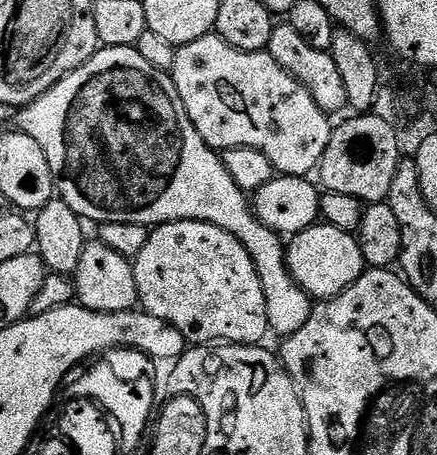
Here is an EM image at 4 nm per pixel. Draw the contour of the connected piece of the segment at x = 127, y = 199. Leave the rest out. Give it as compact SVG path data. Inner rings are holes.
M100 47L95 56L89 58L89 62L85 62L77 70L73 70L65 78L58 80L42 98L33 101L32 104L24 104L22 108L18 109L17 116L19 116L18 131L29 134L29 138L33 138L33 142L37 142L37 146L41 146L45 150L45 158L49 158L49 170L55 176L55 187L58 195L84 221L90 222L92 220L92 225L95 226L109 222L133 222L134 224L158 226L176 224L178 220L196 220L217 226L237 237L245 246L245 250L249 250L249 258L253 258L255 269L261 278L261 290L265 290L268 329L274 335L276 332L279 338L286 338L297 330L301 330L301 326L305 326L313 307L313 300L307 295L306 290L295 281L287 268L287 250L284 237L269 230L269 226L265 226L257 219L248 193L242 192L237 186L237 182L233 182L233 178L229 178L229 170L225 170L222 155L216 149L208 146L201 138L201 134L197 134L193 122L189 122L185 102L181 102L181 94L177 94L177 86L171 81L170 75L149 66L149 62L145 62L145 58L141 58L141 54L136 48Z

